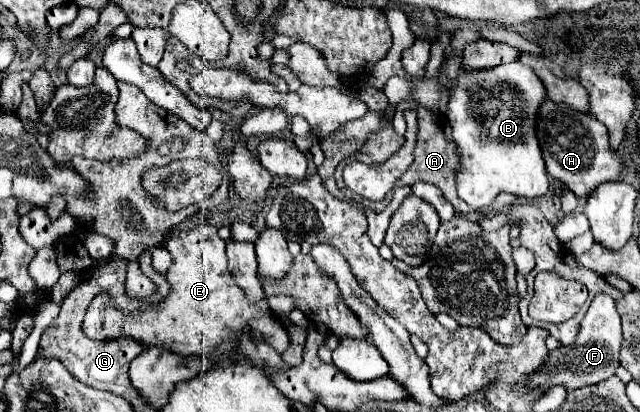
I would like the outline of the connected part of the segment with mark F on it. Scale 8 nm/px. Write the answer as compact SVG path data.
M596 295L586 317L580 323L578 337L572 345L560 345L558 349L550 351L544 365L538 371L532 371L522 377L524 387L530 391L548 393L554 385L564 385L566 391L602 383L616 375L620 367L620 347L622 347L622 325L616 311L616 305L610 295Z

